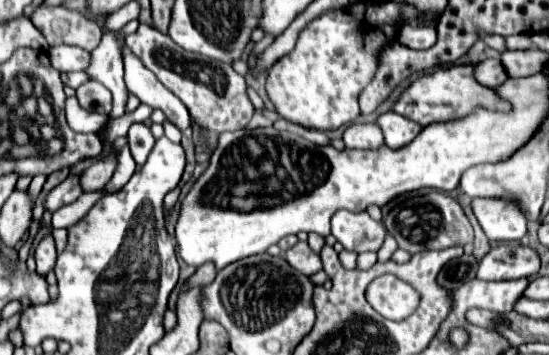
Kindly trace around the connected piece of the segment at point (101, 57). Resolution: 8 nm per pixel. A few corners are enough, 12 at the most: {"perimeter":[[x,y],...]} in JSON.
{"perimeter":[[122,32],[104,34],[86,70],[112,92],[111,118],[124,114]]}

